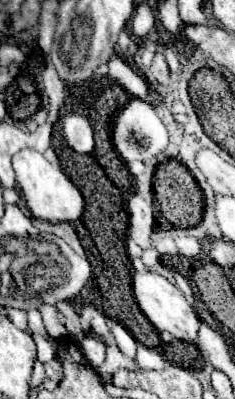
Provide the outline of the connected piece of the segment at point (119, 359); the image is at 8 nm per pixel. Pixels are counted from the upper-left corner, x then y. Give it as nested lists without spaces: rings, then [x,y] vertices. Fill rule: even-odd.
[[[107,346],[107,358],[105,358],[105,362],[101,366],[95,368],[95,372],[101,376],[103,382],[107,382],[113,376],[113,372],[117,372],[119,368],[137,370],[133,360],[129,356],[125,356],[117,346]]]

